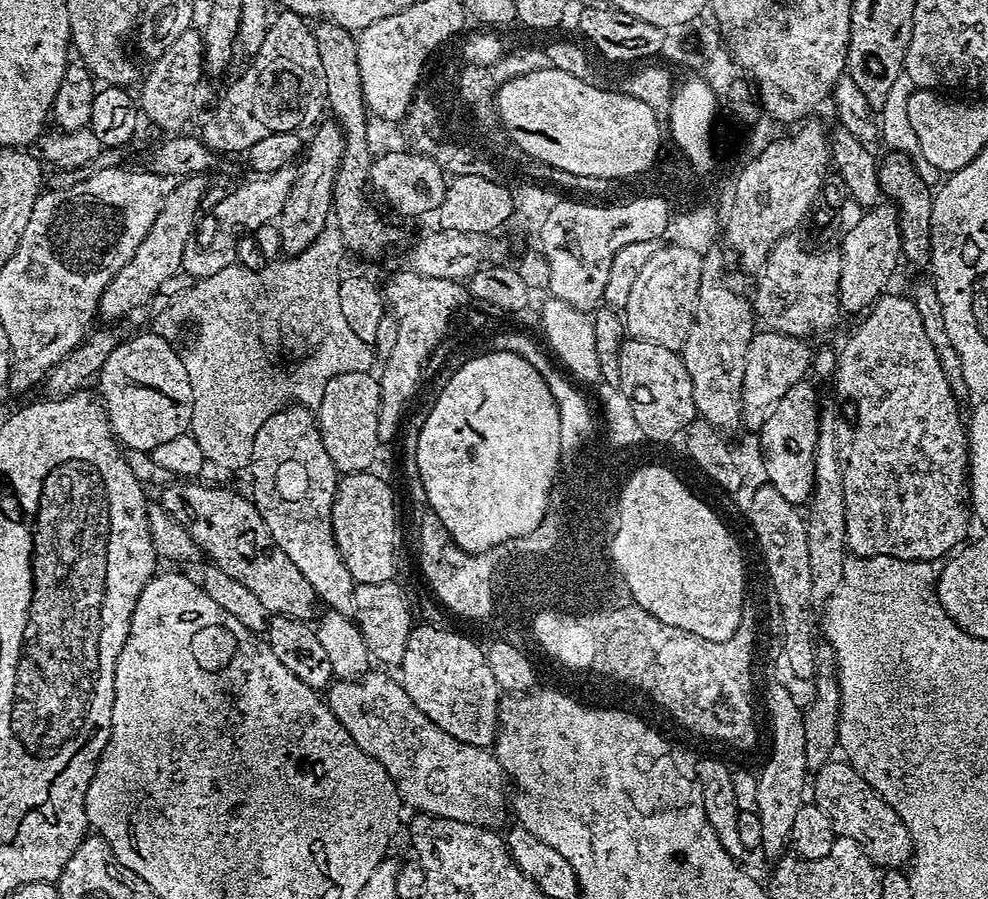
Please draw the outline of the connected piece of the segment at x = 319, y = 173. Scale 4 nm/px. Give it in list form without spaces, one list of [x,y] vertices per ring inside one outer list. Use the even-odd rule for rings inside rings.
[[[332,120],[323,121],[312,134],[312,140],[310,136],[308,144],[309,150],[297,167],[295,186],[287,200],[286,208],[278,219],[280,251],[288,258],[301,256],[329,227],[328,216],[330,220],[334,208],[333,186],[344,158],[344,131],[338,123]]]

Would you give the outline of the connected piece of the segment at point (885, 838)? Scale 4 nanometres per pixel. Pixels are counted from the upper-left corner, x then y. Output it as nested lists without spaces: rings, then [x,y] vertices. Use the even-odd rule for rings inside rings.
[[[832,758],[815,769],[810,780],[811,803],[826,814],[836,836],[854,838],[854,842],[862,846],[862,850],[871,858],[873,864],[884,870],[903,869],[911,861],[914,851],[908,827],[871,788],[867,786],[848,788],[848,780],[852,784],[859,785],[861,778],[843,759],[840,760]],[[832,780],[836,780],[836,788],[832,788]]]

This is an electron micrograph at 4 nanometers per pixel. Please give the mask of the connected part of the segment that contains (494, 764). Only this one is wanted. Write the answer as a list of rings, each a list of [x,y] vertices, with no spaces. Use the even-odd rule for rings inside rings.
[[[371,670],[361,677],[360,680],[344,681],[337,679],[335,683],[327,689],[326,703],[328,709],[334,713],[336,720],[350,734],[350,738],[354,738],[354,742],[363,750],[367,756],[374,758],[386,770],[386,774],[391,778],[392,785],[396,787],[396,793],[400,795],[401,801],[405,805],[408,804],[420,814],[430,816],[441,816],[442,818],[454,818],[454,822],[470,822],[471,824],[479,824],[485,828],[495,829],[496,824],[503,822],[507,816],[510,816],[510,804],[504,801],[504,780],[506,784],[506,773],[504,767],[497,762],[495,755],[488,748],[479,748],[478,746],[470,746],[466,742],[462,742],[458,738],[454,738],[450,734],[446,734],[446,730],[442,730],[442,726],[438,726],[434,722],[430,722],[430,718],[426,718],[426,714],[422,714],[422,710],[418,710],[418,706],[414,706],[414,702],[410,698],[410,694],[406,694],[403,683],[399,679],[391,680],[384,672]]]

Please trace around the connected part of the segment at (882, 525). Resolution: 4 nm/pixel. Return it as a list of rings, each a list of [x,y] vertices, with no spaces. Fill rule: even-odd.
[[[884,294],[880,296],[878,300],[870,308],[867,309],[866,315],[863,317],[864,321],[856,328],[856,333],[849,338],[844,344],[844,349],[838,352],[838,359],[836,362],[836,371],[834,373],[834,381],[840,387],[840,392],[844,396],[849,396],[852,399],[852,404],[856,407],[856,425],[852,428],[852,445],[847,445],[846,448],[846,459],[842,464],[842,503],[844,506],[844,542],[847,551],[851,553],[853,557],[858,556],[889,556],[890,558],[898,558],[899,560],[918,560],[921,562],[929,562],[928,560],[937,560],[937,562],[943,561],[945,557],[949,555],[953,550],[959,549],[961,545],[965,543],[964,535],[968,532],[968,512],[970,516],[970,484],[966,479],[966,469],[970,464],[970,457],[968,455],[968,442],[966,439],[966,428],[962,423],[962,416],[960,420],[960,412],[956,409],[956,400],[952,397],[952,388],[948,385],[948,380],[944,377],[944,368],[940,365],[940,360],[936,357],[938,354],[937,349],[929,343],[924,334],[922,328],[922,318],[919,317],[918,310],[912,300],[905,298],[903,295],[900,296],[889,296]]]

